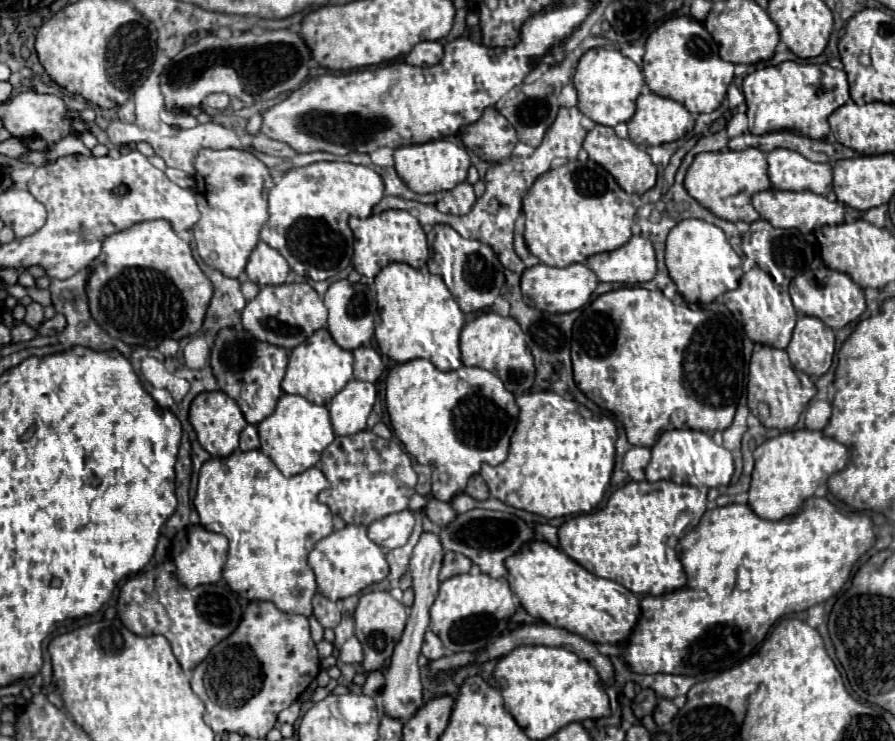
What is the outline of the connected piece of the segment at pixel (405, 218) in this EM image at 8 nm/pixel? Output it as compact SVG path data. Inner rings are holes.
M385 210L381 214L371 214L369 218L351 218L349 226L355 236L355 252L353 266L361 276L373 278L379 274L383 266L389 262L405 262L413 268L423 270L429 258L429 248L425 240L425 232L415 216L407 210Z

